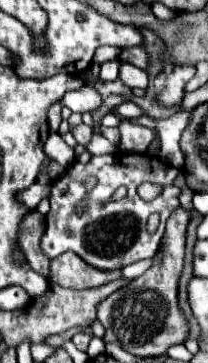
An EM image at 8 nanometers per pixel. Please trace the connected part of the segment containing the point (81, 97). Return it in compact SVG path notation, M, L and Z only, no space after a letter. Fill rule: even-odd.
M84 85L80 89L67 92L59 103L61 103L61 107L69 107L71 111L83 113L83 111L91 111L91 109L99 107L101 97L93 91L93 88ZM81 105L85 105L85 107L81 107Z

